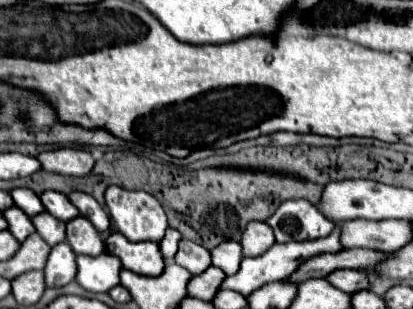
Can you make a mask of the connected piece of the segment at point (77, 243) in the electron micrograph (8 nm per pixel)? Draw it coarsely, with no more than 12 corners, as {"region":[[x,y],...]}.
{"region":[[84,216],[66,222],[68,244],[76,254],[106,250],[102,234]]}

